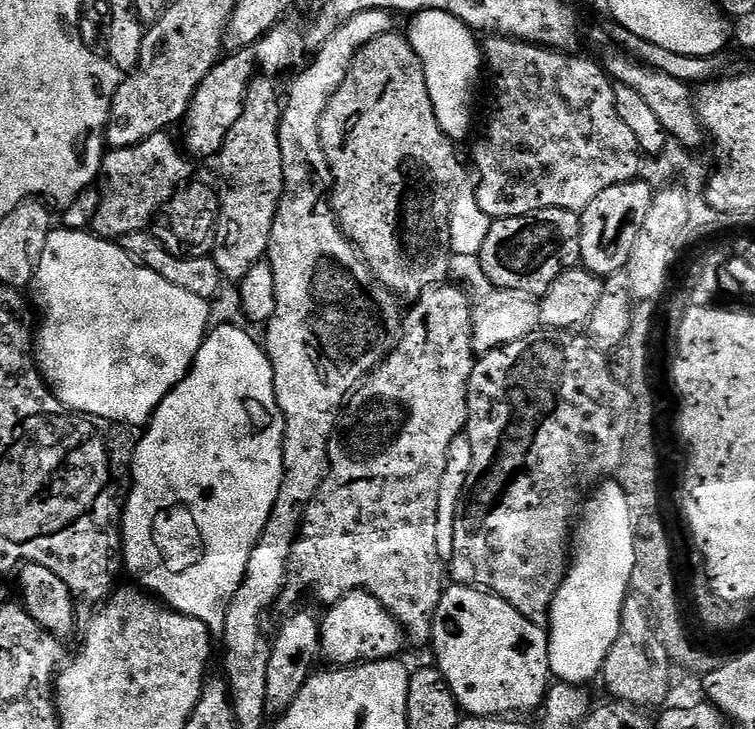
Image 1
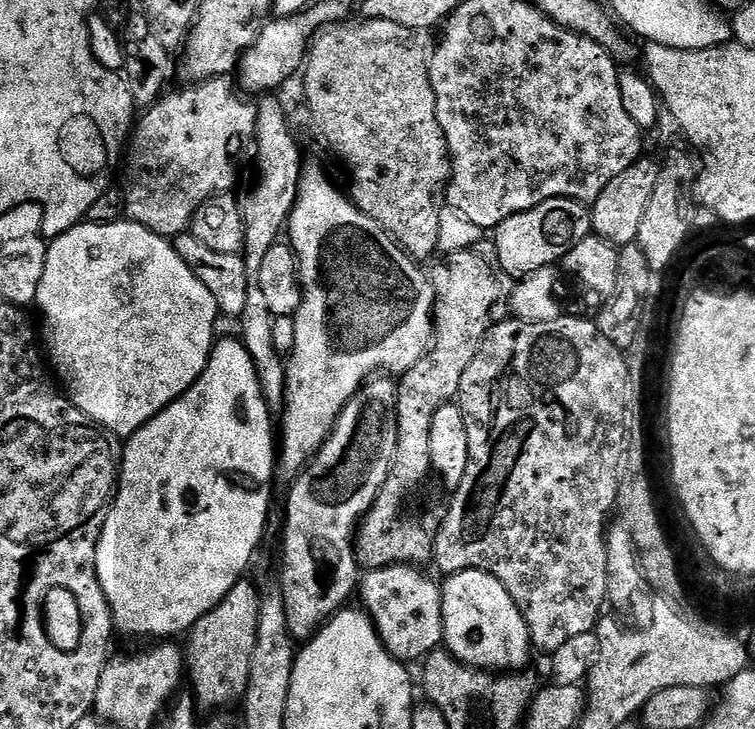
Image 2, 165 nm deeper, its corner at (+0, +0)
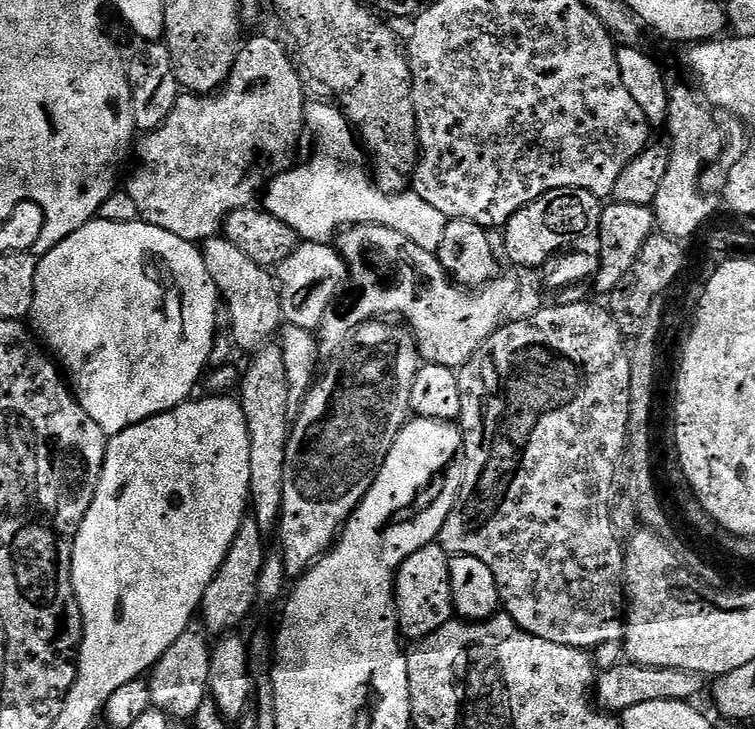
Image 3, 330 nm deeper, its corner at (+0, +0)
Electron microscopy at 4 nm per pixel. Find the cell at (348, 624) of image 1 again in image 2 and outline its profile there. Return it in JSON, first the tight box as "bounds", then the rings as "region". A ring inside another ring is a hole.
{"bounds":[358,564,444,662],"region":[[[392,564],[389,568],[374,568],[361,575],[358,600],[360,596],[359,603],[371,616],[384,649],[401,662],[420,662],[444,643],[441,591],[441,585],[435,584],[419,567]]]}

